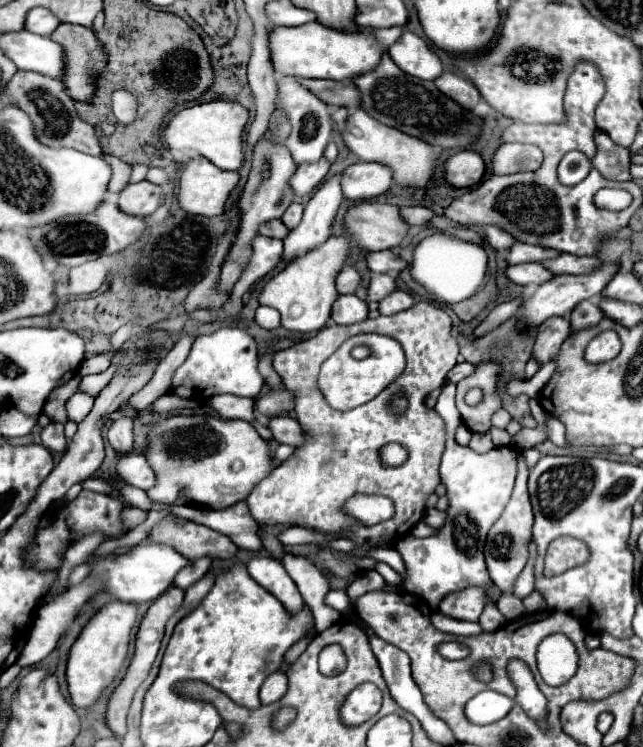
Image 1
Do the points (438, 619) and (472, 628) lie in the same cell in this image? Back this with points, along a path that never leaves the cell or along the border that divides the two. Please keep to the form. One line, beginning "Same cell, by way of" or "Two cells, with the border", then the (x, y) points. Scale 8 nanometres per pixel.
Same cell, by way of (469, 628)

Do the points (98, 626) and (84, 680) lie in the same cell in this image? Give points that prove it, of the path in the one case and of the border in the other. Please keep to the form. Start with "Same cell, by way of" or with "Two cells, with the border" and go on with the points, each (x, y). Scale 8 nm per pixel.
Same cell, by way of (96, 653)

